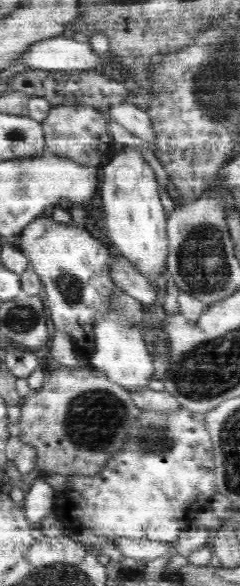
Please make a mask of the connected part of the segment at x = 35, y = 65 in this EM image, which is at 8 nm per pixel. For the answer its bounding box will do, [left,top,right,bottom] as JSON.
[18,35,101,72]

